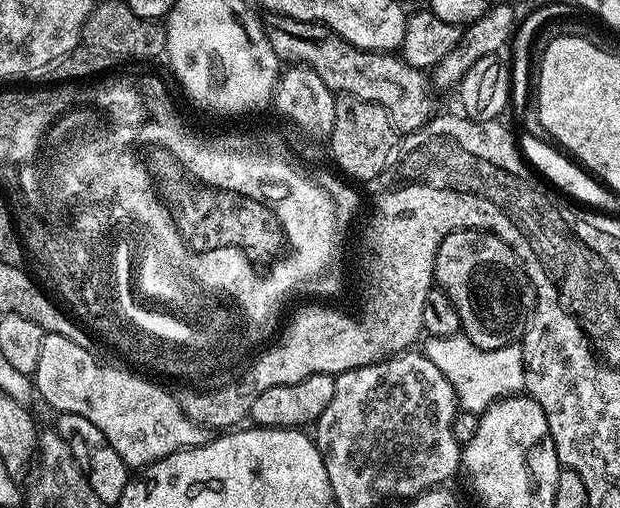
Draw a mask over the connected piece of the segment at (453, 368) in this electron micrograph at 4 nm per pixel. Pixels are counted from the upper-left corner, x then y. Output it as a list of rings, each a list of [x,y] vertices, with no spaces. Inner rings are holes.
[[[464,335],[453,338],[428,336],[424,341],[423,354],[454,387],[458,406],[462,410],[482,414],[496,399],[516,394],[524,388],[524,355],[520,342],[510,343],[497,350],[481,350]]]

